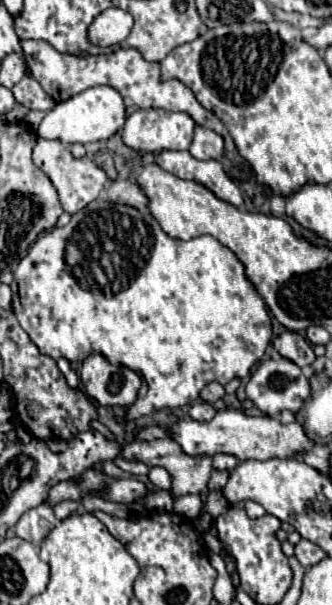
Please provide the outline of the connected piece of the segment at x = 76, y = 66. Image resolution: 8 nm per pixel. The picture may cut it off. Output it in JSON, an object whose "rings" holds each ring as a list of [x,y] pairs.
{"rings":[[[21,40],[27,68],[31,70],[33,78],[43,86],[43,90],[55,100],[63,102],[69,100],[71,96],[99,84],[113,86],[115,90],[121,92],[123,98],[131,98],[139,108],[163,108],[171,112],[187,112],[195,124],[205,126],[217,134],[223,132],[223,122],[203,108],[195,94],[183,86],[179,80],[159,80],[159,64],[157,62],[147,62],[135,48],[119,48],[113,54],[101,54],[101,56],[87,56],[87,58],[77,58],[73,54],[61,54],[57,52],[51,44],[43,40]]]}

